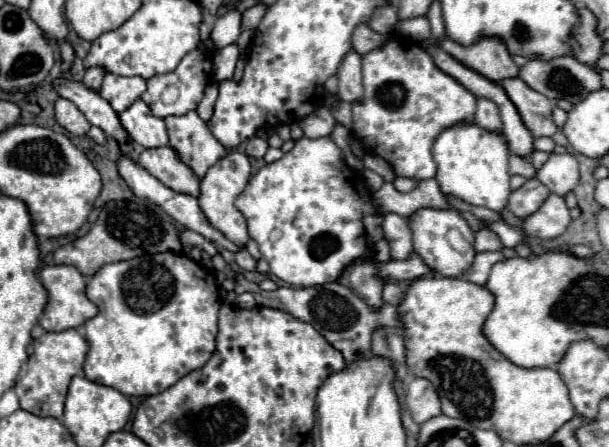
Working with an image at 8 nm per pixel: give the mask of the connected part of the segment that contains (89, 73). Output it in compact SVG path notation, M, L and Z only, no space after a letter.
M88 67L86 69L86 75L84 75L84 85L98 91L100 85L102 85L102 79L104 79L106 71L102 67Z

